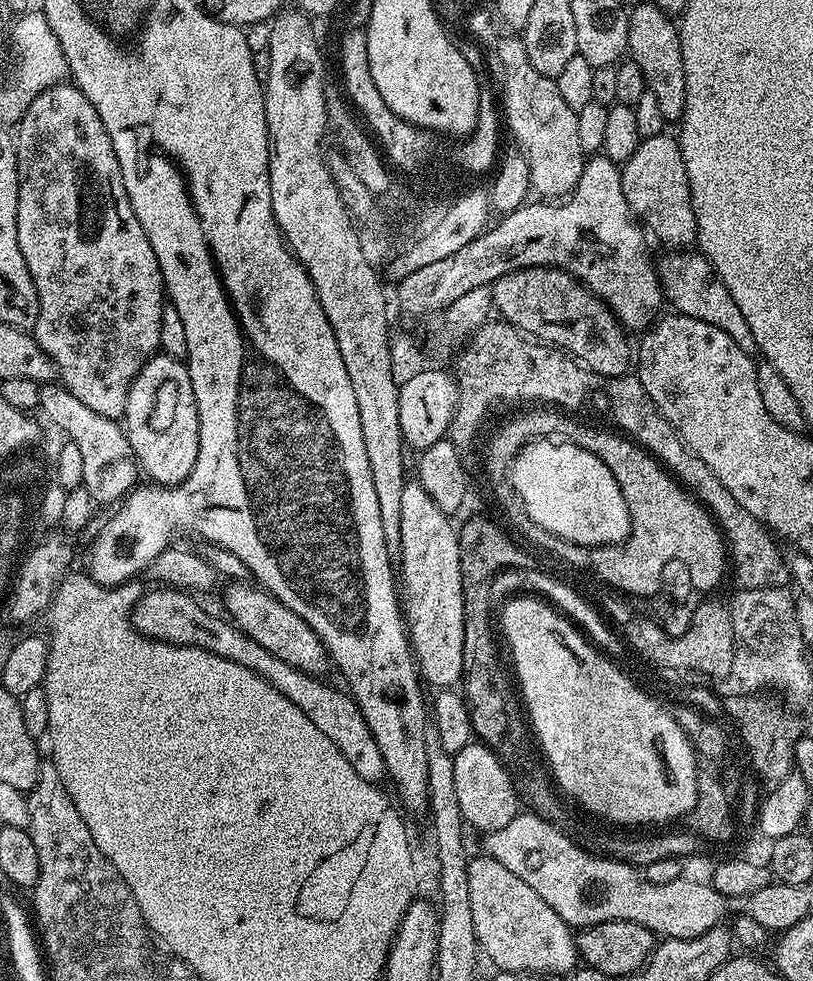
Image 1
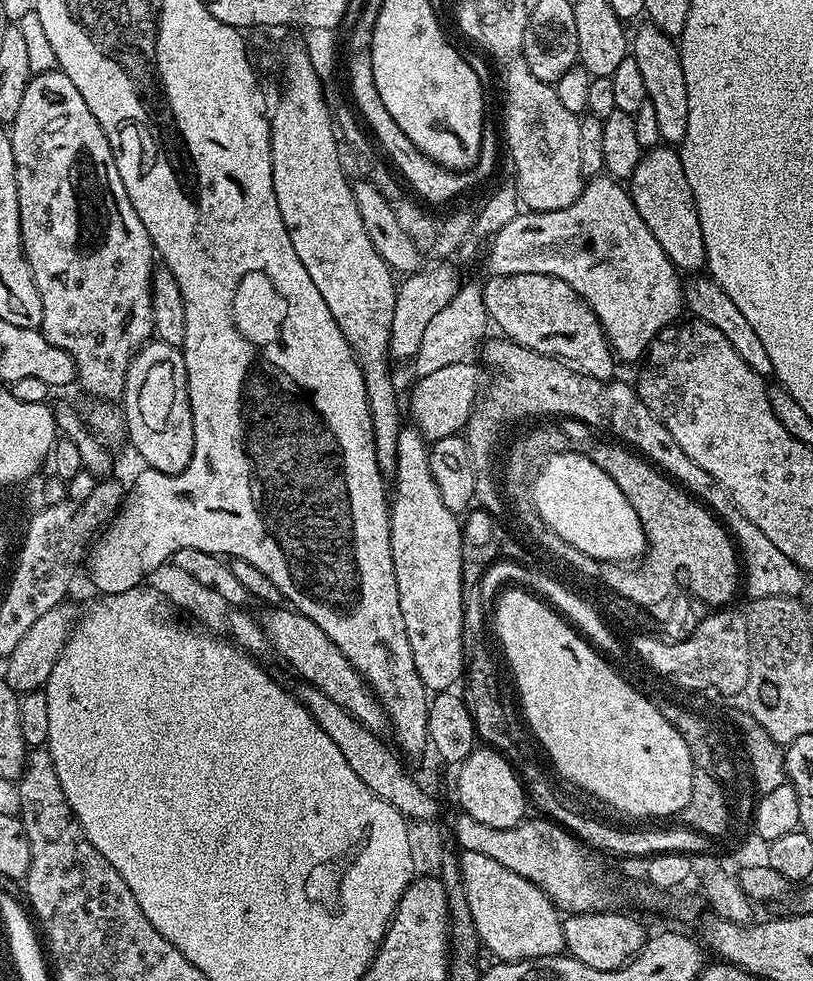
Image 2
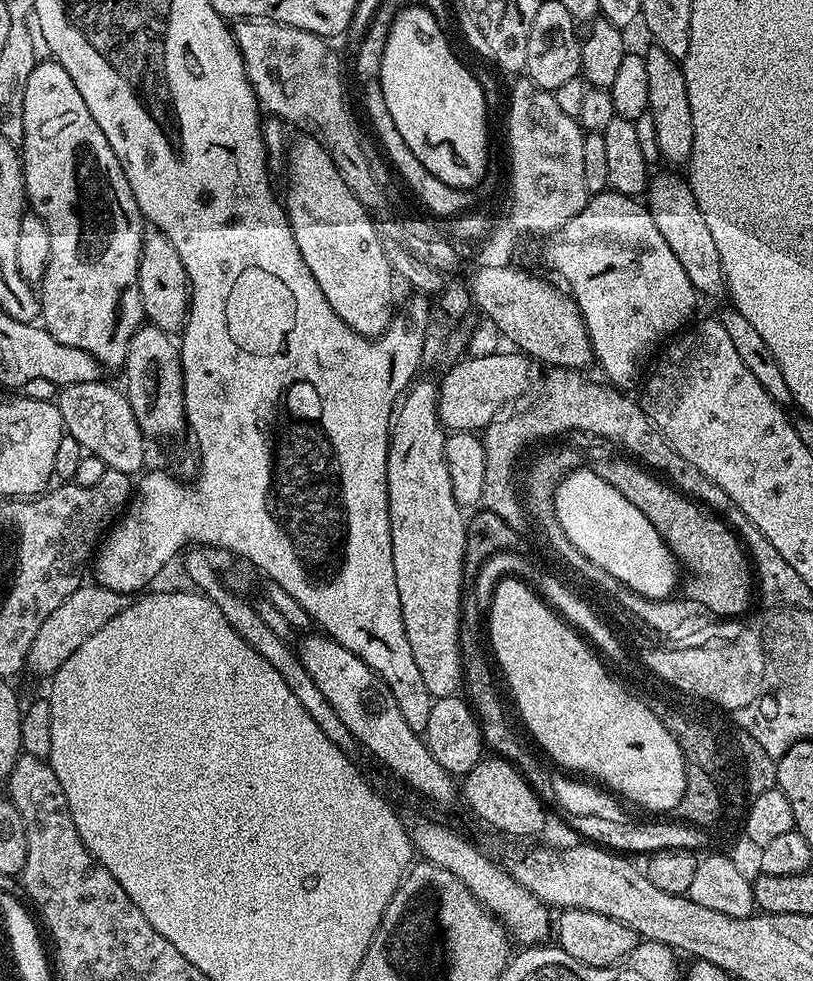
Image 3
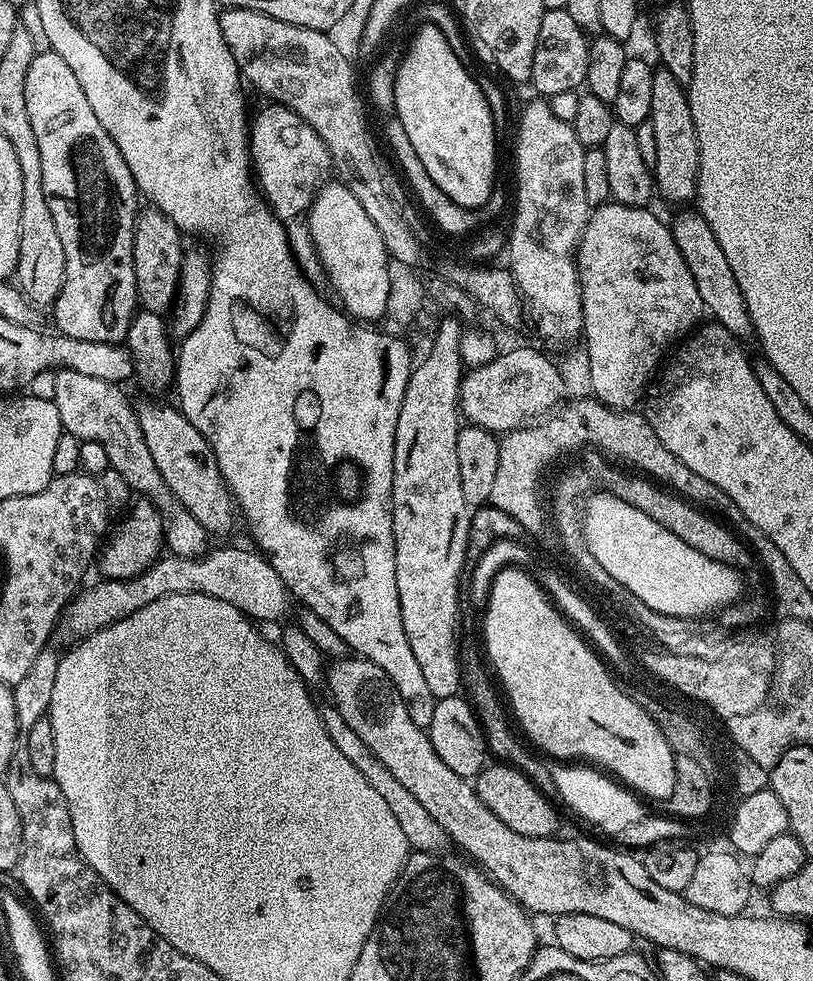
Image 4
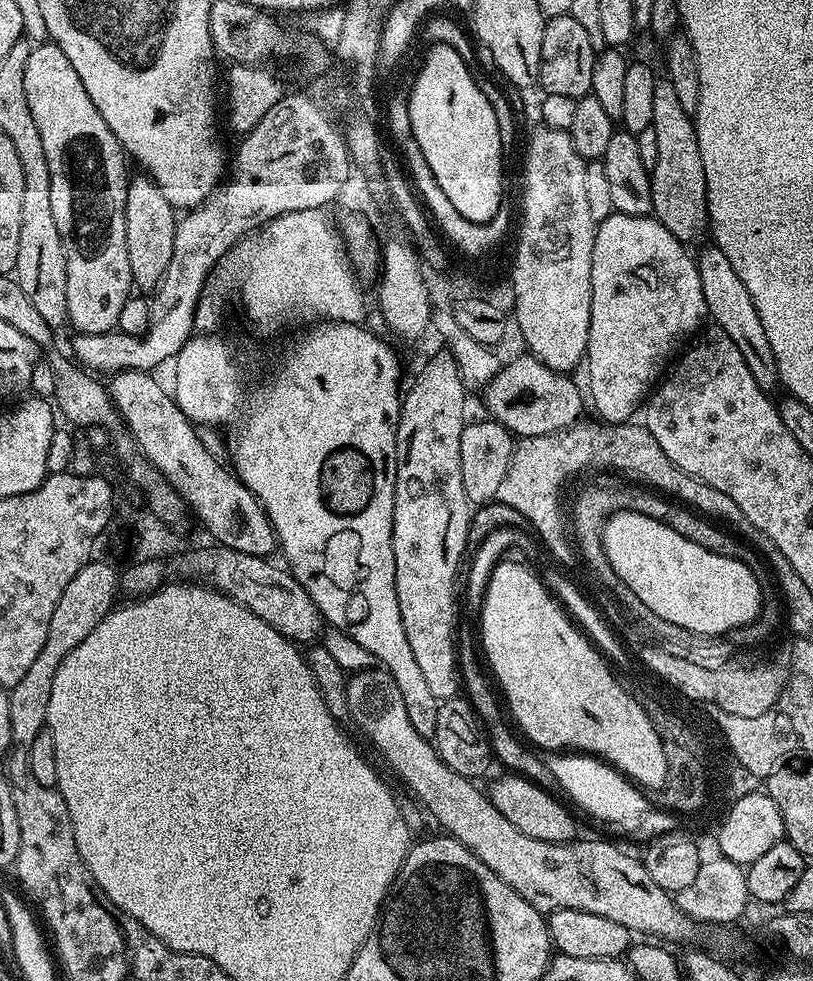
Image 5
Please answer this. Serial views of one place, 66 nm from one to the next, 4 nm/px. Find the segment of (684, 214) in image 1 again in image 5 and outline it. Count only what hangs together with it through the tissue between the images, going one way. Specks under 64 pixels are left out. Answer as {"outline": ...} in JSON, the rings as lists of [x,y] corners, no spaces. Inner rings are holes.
{"outline":[[[715,246],[704,248],[698,252],[696,261],[700,277],[702,278],[702,298],[706,298],[708,316],[713,320],[715,327],[725,332],[738,346],[746,366],[750,366],[750,374],[754,374],[754,382],[763,392],[775,393],[775,388],[780,384],[778,366],[774,358],[774,350],[770,350],[770,342],[766,338],[766,329],[762,326],[762,318],[758,318],[758,310],[754,310],[754,298],[750,298],[750,290],[742,286],[742,278],[730,266],[730,258],[722,254],[722,250]]]}

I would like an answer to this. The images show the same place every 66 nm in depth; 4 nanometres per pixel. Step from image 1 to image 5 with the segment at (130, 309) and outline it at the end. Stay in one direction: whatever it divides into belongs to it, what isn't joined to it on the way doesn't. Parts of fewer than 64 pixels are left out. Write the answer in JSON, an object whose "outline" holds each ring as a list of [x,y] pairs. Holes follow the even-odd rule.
{"outline":[[[40,42],[33,47],[30,62],[26,62],[26,98],[30,102],[30,114],[34,118],[35,124],[38,125],[38,134],[42,134],[42,146],[46,150],[46,163],[50,166],[50,206],[56,208],[58,234],[64,239],[68,324],[76,327],[75,331],[80,334],[102,334],[106,330],[117,327],[118,314],[122,314],[122,306],[126,306],[128,297],[134,292],[133,285],[130,283],[128,259],[126,258],[126,190],[130,179],[130,172],[124,169],[126,153],[114,138],[110,126],[106,126],[102,114],[98,114],[98,106],[94,106],[94,102],[90,102],[90,94],[86,94],[86,86],[82,86],[82,78],[78,78],[74,66],[70,66],[70,58],[66,58],[66,54],[62,54],[62,50],[57,44]]]}

